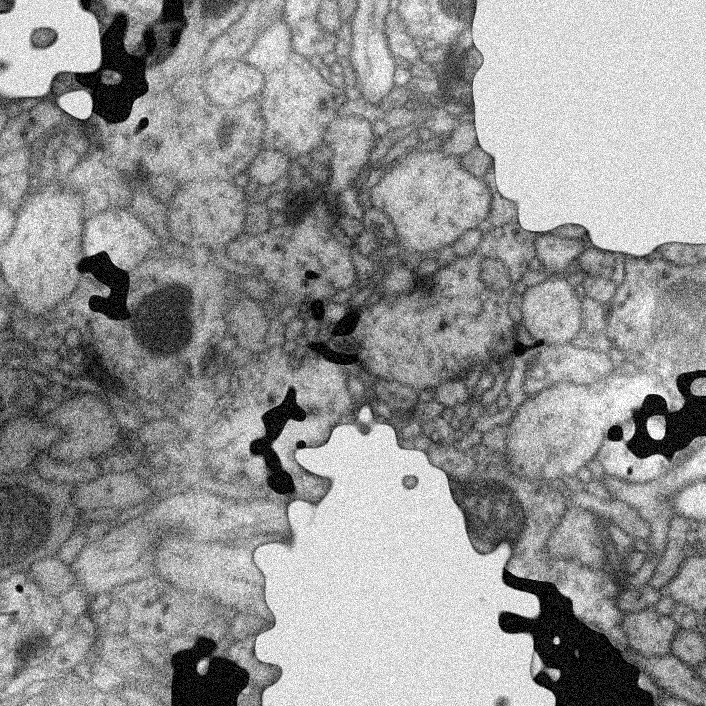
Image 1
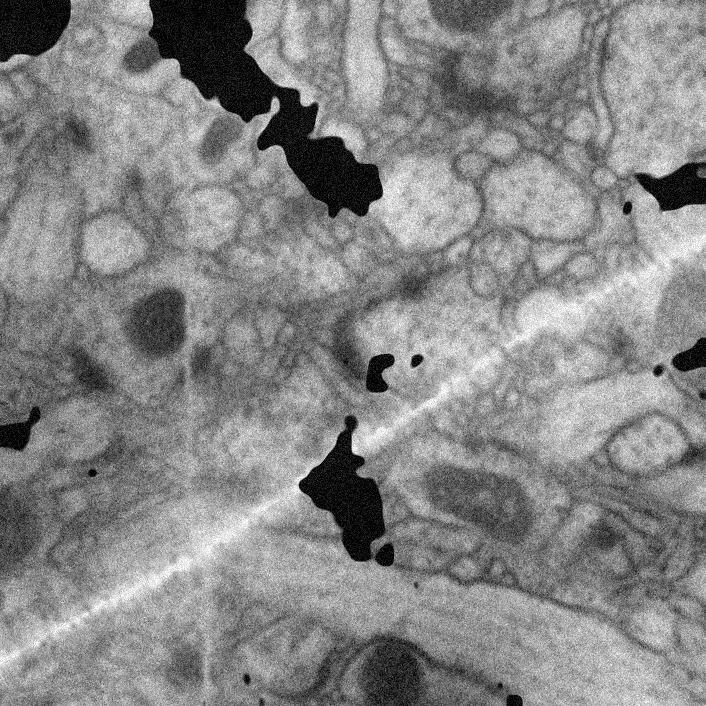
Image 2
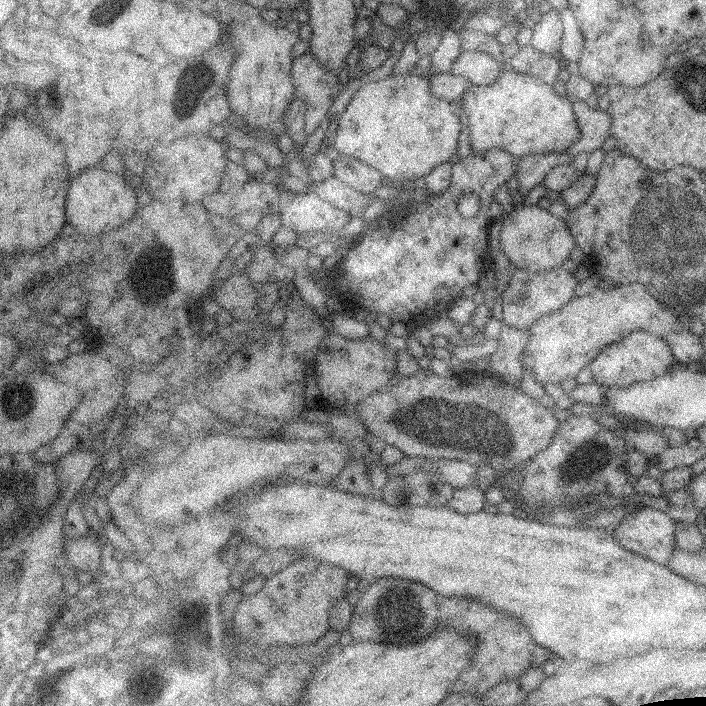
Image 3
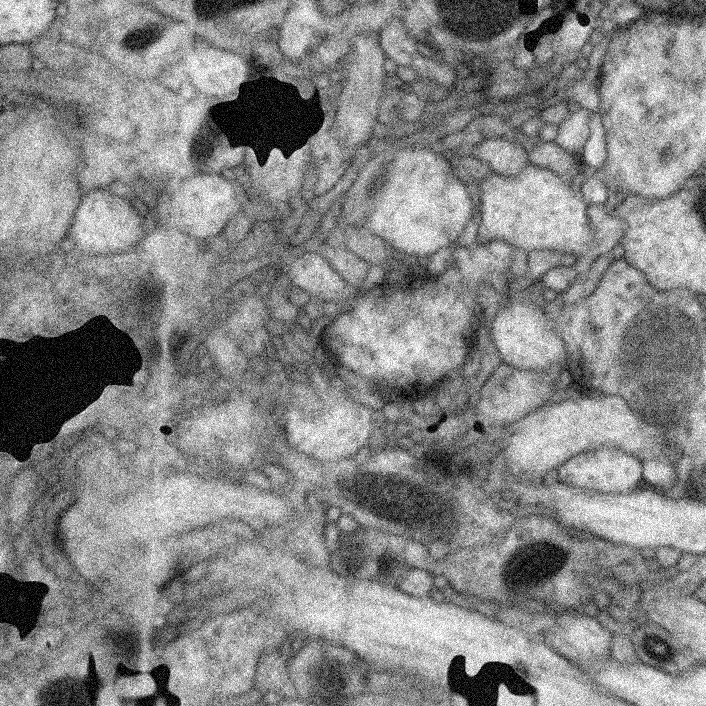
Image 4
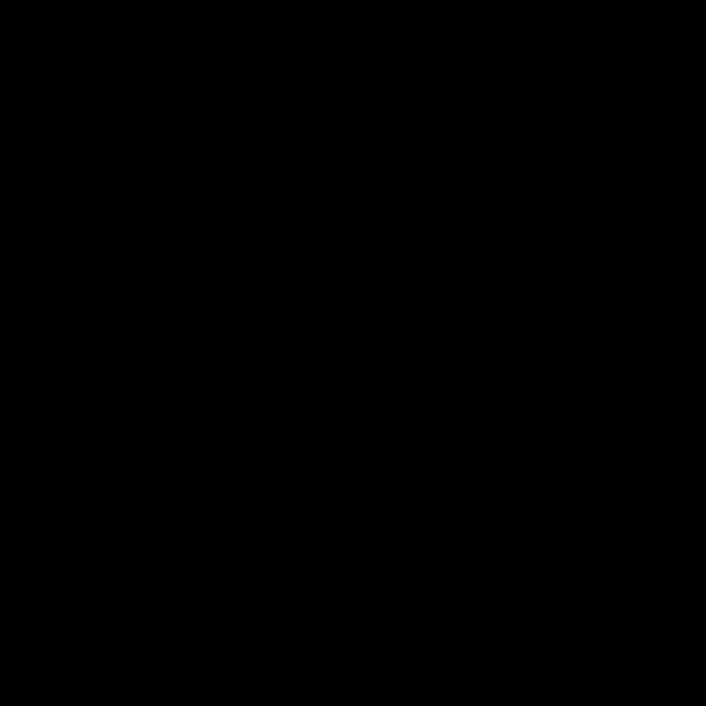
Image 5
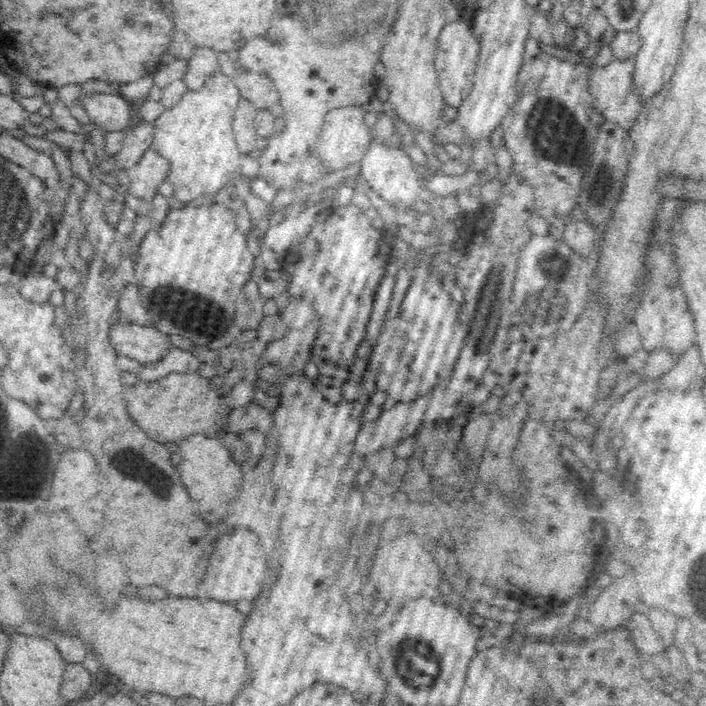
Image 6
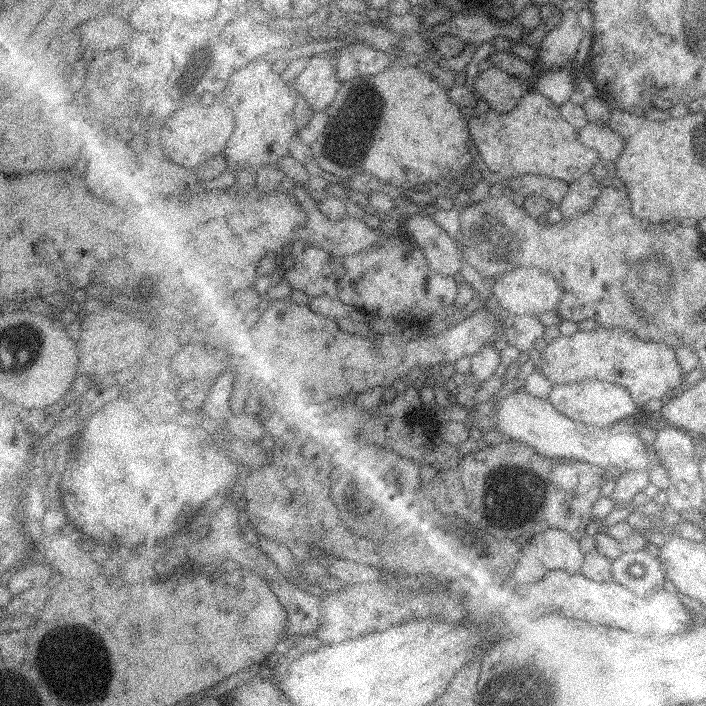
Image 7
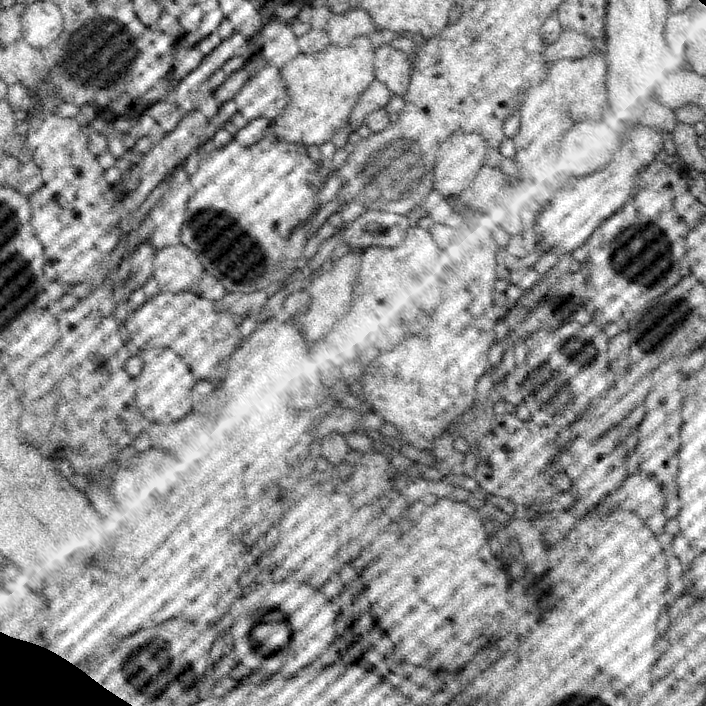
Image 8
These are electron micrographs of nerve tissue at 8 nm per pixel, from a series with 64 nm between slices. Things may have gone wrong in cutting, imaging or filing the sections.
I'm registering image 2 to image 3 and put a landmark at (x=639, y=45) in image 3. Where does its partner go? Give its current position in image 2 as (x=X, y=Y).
(x=669, y=142)

